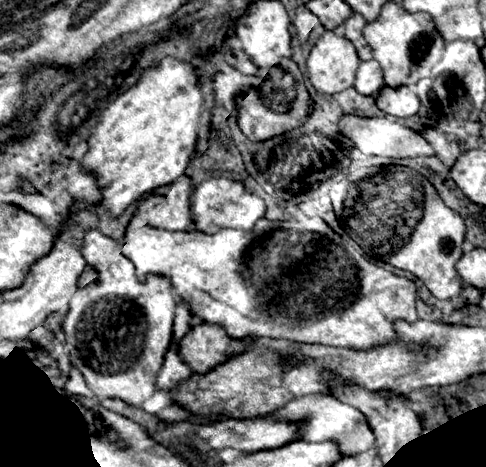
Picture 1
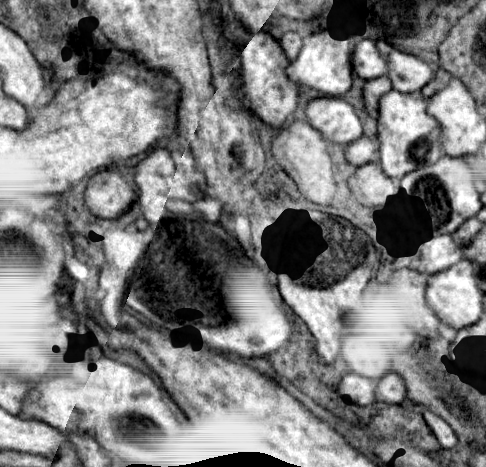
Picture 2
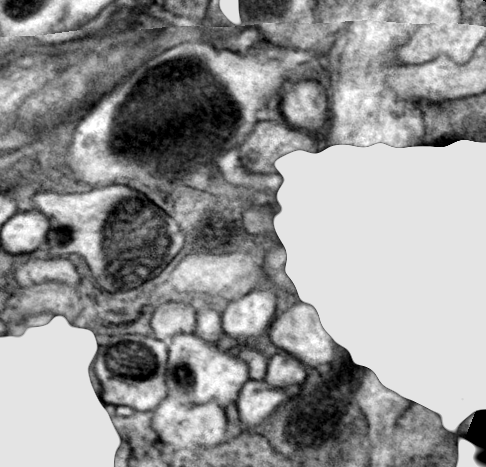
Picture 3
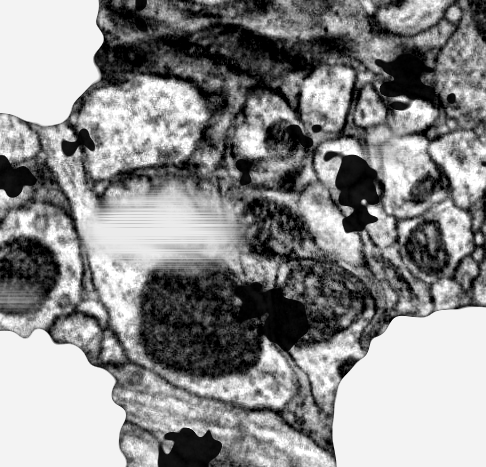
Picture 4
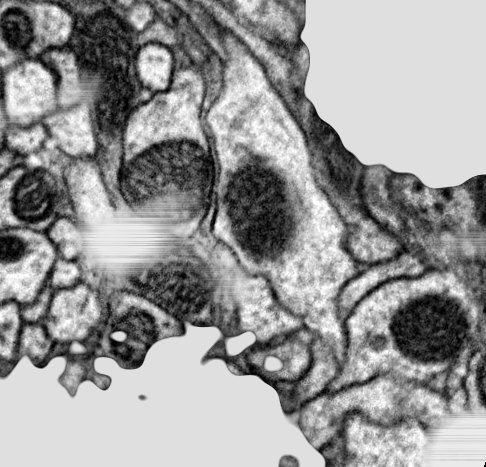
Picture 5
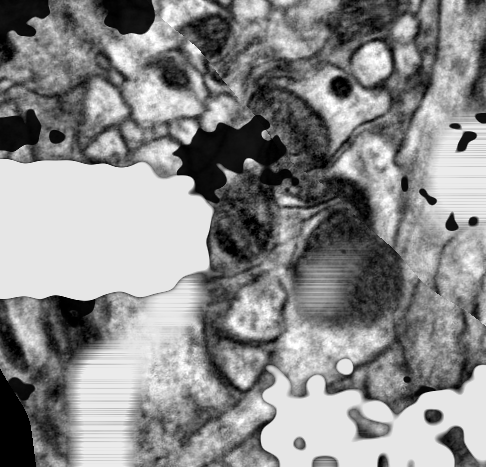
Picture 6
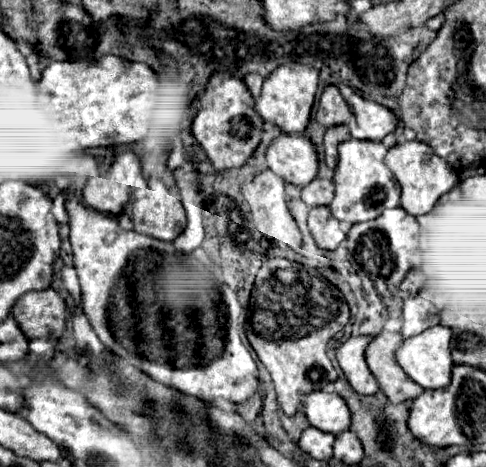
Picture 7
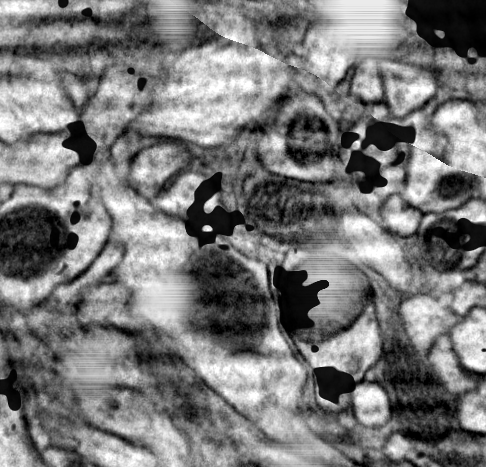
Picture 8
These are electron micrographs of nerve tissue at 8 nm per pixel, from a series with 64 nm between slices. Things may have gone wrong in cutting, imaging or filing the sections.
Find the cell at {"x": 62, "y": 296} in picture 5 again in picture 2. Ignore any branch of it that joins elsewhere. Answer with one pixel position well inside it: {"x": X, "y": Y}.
{"x": 333, "y": 119}

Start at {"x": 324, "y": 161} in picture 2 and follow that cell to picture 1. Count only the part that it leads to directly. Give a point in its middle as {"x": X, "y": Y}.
{"x": 381, "y": 137}

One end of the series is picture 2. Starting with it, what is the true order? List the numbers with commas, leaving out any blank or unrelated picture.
2, 3, 7, 4, 6, 1, 8, 5

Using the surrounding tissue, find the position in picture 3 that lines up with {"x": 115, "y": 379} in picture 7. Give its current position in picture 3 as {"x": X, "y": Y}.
{"x": 127, "y": 49}

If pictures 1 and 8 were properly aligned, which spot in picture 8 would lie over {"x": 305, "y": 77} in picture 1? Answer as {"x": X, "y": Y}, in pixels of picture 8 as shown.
{"x": 336, "y": 144}

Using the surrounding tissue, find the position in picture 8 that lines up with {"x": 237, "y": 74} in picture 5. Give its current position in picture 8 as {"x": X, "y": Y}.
{"x": 290, "y": 422}

